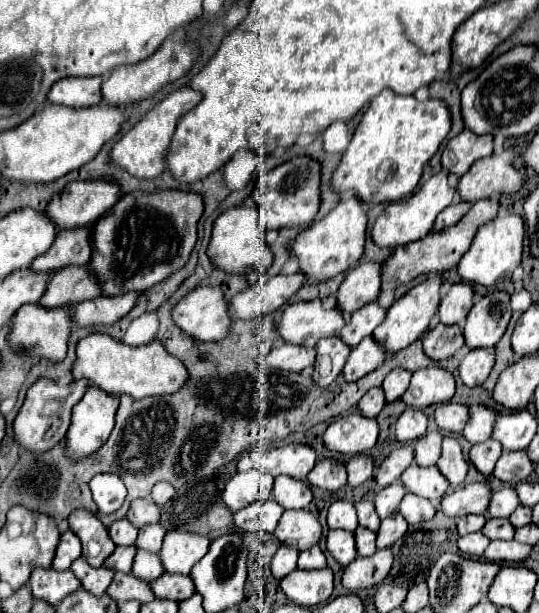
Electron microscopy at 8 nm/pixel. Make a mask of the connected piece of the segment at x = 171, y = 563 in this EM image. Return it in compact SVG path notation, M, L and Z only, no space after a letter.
M172 529L164 537L164 545L160 549L162 565L168 573L188 575L194 563L198 563L208 553L210 539L198 537L198 533L182 533Z

